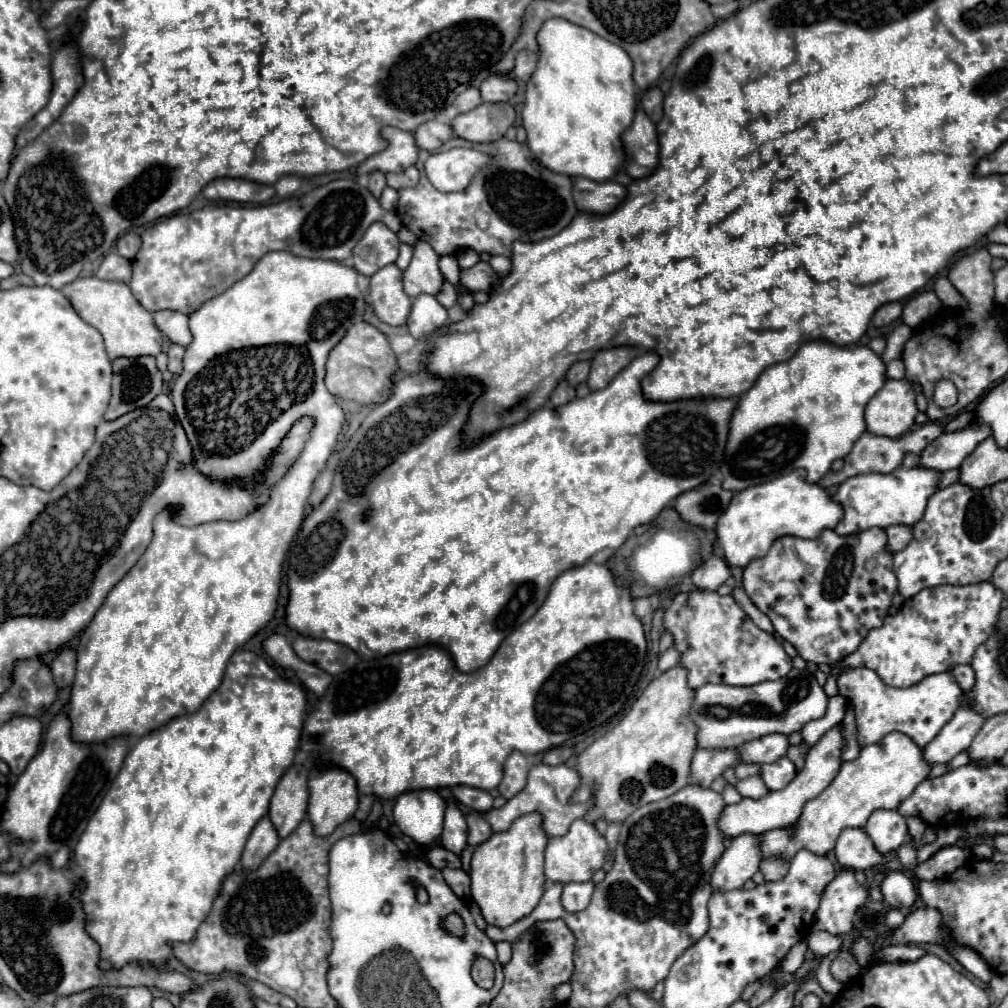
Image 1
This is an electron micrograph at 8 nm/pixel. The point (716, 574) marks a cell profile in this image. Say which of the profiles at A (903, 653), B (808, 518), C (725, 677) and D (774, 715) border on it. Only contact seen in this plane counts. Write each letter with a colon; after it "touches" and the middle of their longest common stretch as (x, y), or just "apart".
A: apart
B: touches (728, 563)
C: touches (708, 589)
D: apart

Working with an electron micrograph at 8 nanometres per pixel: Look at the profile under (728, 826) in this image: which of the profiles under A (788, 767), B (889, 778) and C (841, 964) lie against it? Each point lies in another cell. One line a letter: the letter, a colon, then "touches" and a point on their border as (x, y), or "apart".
A: touches (785, 786)
B: touches (804, 805)
C: apart

